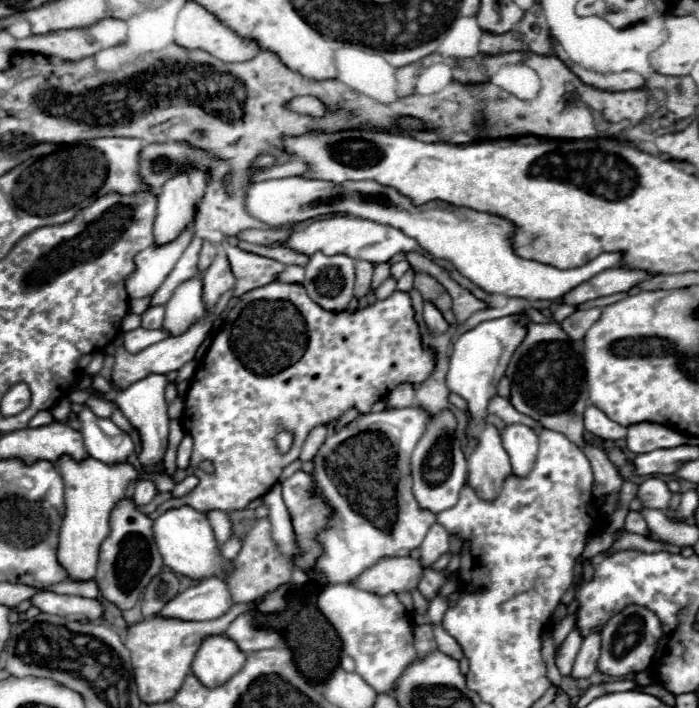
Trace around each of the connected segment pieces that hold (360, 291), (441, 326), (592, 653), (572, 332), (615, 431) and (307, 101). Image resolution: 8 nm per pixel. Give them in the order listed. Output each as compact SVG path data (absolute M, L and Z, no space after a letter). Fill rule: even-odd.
M358 260L356 262L356 284L354 284L354 296L362 298L372 282L372 272L374 272L374 264L366 262L366 260Z
M430 300L424 302L424 320L426 320L426 324L428 324L432 330L436 330L436 332L444 332L444 330L448 328L448 322L444 320L442 312L440 312L440 310L434 306L434 302L430 302Z
M592 630L582 642L576 664L572 668L572 676L574 678L588 678L596 670L598 656L600 656L600 632Z
M588 308L588 310L576 310L572 316L568 316L562 322L562 328L568 332L568 336L572 340L580 340L584 338L586 330L600 318L602 310L600 308Z
M588 404L584 412L584 426L590 434L600 436L604 440L620 440L626 436L626 426L610 420L598 406Z
M296 96L294 100L290 100L286 104L286 108L290 108L292 112L298 112L302 116L312 116L312 118L322 118L328 112L326 104L322 104L322 100L318 100L314 96Z

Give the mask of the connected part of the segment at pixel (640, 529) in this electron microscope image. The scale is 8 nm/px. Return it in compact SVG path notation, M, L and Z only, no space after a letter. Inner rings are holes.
M630 512L628 514L624 528L628 528L628 532L636 532L636 534L642 534L642 536L650 536L648 524L644 522L644 518L638 512Z

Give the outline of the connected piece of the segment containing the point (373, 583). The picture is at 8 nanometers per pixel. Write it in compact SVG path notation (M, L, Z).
M386 556L378 560L378 564L366 568L362 576L352 580L350 584L356 588L362 588L366 592L374 594L390 594L390 592L402 592L412 590L418 586L422 576L422 564L416 558L398 558L398 556Z

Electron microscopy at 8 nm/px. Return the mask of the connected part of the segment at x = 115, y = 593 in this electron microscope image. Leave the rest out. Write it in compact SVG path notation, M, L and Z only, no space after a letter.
M122 498L110 514L110 532L100 546L100 560L96 572L96 584L104 600L114 602L120 610L128 610L136 604L138 594L148 586L152 576L162 570L162 556L152 536L152 520L144 514L132 498Z

